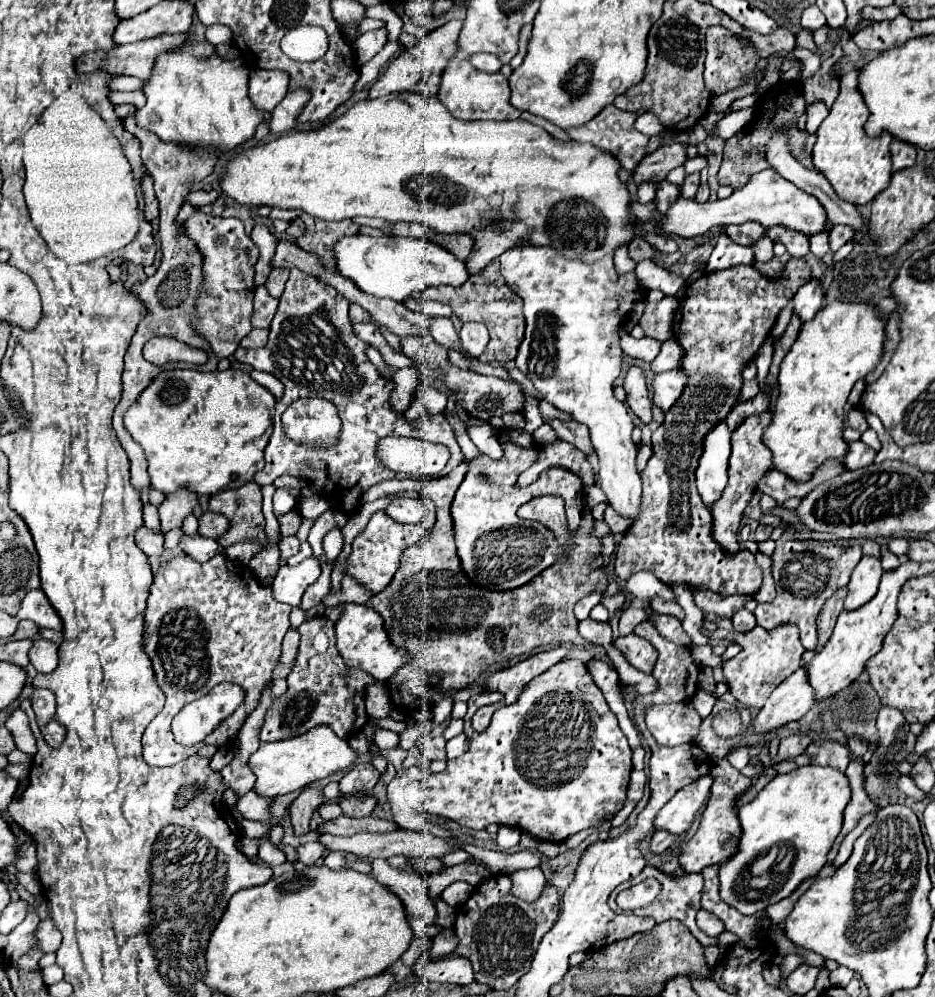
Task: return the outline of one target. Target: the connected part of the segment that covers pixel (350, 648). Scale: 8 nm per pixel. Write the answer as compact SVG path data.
M342 604L342 612L336 620L336 646L348 666L364 668L380 682L386 682L408 658L404 650L390 644L386 630L380 626L380 614L366 604Z

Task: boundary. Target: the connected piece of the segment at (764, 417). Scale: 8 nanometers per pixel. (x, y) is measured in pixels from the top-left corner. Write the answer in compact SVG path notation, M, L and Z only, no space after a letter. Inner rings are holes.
M768 412L754 414L754 416L748 416L732 432L732 456L730 456L730 468L728 468L730 480L728 480L728 486L724 488L722 496L712 504L714 538L718 540L718 544L722 548L726 548L726 552L738 552L738 536L736 536L736 532L740 528L740 520L742 520L744 508L752 500L754 484L758 484L762 474L766 474L770 470L770 466L772 466L772 452L762 442L764 428L770 424L770 420L772 420L772 414L768 414Z

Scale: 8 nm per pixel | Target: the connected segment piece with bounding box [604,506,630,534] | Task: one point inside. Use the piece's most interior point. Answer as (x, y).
(618, 525)

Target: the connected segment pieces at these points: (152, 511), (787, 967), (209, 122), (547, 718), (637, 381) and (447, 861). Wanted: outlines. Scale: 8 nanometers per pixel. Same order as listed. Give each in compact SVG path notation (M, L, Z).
M152 504L144 506L144 526L150 532L162 532L160 530L160 520L158 520L158 508L152 506Z
M787 954L786 956L784 956L784 960L779 967L782 973L782 977L786 979L788 975L803 962L804 960L802 959L802 957L798 956L797 954Z
M186 44L180 50L160 54L154 64L154 74L144 86L146 106L136 110L136 124L158 134L162 140L188 146L200 152L218 152L218 158L226 152L234 152L238 146L246 144L254 134L256 126L264 120L262 112L250 104L248 98L248 66L244 60L226 62L214 54L212 44Z
M562 660L562 664L554 664L554 668L548 668L542 676L536 676L534 680L530 680L530 684L526 684L526 688L522 688L522 692L520 692L520 696L518 696L518 700L514 704L504 706L502 710L498 710L498 714L492 718L488 730L476 732L472 728L472 716L480 706L490 704L490 702L498 702L496 692L482 692L482 694L478 694L478 696L468 700L468 714L464 716L464 732L470 738L470 750L464 756L456 758L456 760L448 760L448 766L446 766L444 772L428 776L426 782L432 782L432 784L424 786L424 800L418 802L420 812L450 818L450 820L454 820L454 822L458 822L458 824L462 824L466 828L474 828L474 830L482 830L488 824L508 824L508 826L514 826L514 828L524 830L524 832L530 832L536 838L550 840L550 842L562 842L570 834L576 834L580 830L592 828L606 814L620 812L620 808L624 806L624 800L626 800L626 788L628 788L628 780L630 780L630 772L632 772L632 762L630 762L632 752L630 752L630 746L626 742L624 732L618 726L618 720L616 720L614 712L606 704L602 690L594 684L594 680L592 680L590 672L586 670L584 662L580 662L580 660Z
M630 366L624 376L624 390L626 390L626 402L634 410L634 414L642 422L652 420L650 412L650 400L648 400L648 388L646 388L646 376L640 366Z
M457 850L454 852L450 852L450 854L446 854L446 856L443 856L441 860L446 867L450 867L466 862L471 857L472 856L464 850Z

